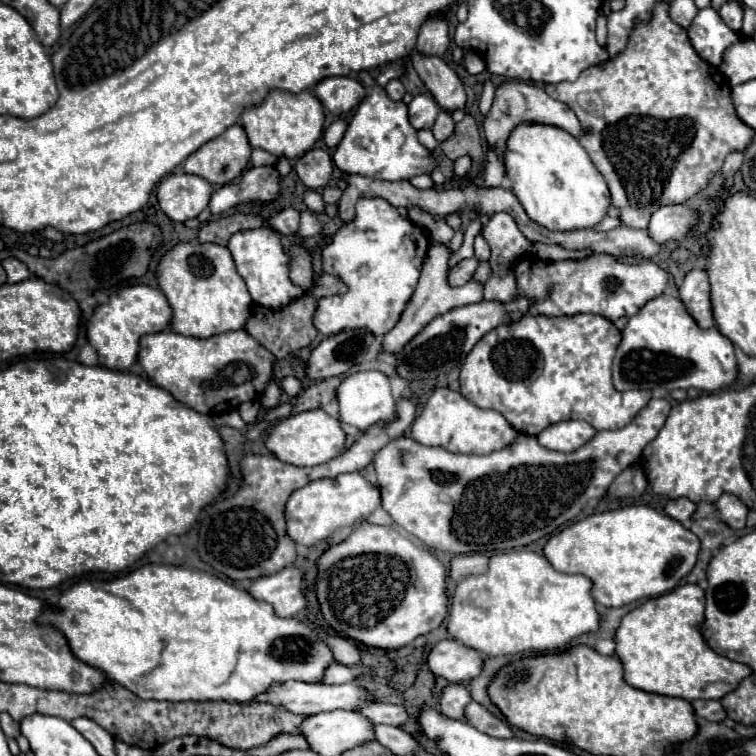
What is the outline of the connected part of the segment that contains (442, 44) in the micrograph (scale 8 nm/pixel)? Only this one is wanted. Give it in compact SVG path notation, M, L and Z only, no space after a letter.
M433 17L429 19L421 31L419 31L419 39L417 39L417 47L415 51L419 55L425 57L443 57L445 51L449 47L449 37L447 37L447 19L445 17Z

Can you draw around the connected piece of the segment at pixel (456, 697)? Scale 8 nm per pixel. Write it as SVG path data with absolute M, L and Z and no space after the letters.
M451 683L451 685L443 687L443 691L437 699L437 705L443 715L447 715L451 719L463 719L463 707L469 701L471 701L471 697L469 697L469 691L465 689L465 685Z

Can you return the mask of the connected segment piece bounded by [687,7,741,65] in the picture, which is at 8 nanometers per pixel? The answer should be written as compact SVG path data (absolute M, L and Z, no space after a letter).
M705 7L699 11L691 27L687 29L687 35L701 59L711 65L719 65L723 61L723 53L741 39L737 31L723 23L713 7Z

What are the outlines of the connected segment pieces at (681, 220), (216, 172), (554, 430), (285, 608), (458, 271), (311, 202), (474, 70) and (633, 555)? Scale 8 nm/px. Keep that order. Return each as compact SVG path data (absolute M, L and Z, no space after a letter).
M667 205L659 207L649 221L649 235L657 243L665 243L669 239L683 239L685 233L695 225L695 211L685 205Z
M241 125L229 127L217 139L205 143L183 163L185 173L199 175L213 185L231 183L251 159L251 145Z
M561 421L561 423L553 423L547 429L543 429L537 435L537 439L547 449L569 453L569 451L579 449L587 441L591 441L595 433L597 429L593 429L585 421Z
M287 567L275 575L255 579L247 593L257 601L273 605L277 617L293 617L305 607L301 575L297 567Z
M471 257L471 259L463 259L463 261L459 261L459 263L449 271L449 285L451 285L451 287L465 285L465 283L473 277L475 267L477 267L477 257Z
M305 191L305 195L303 195L303 203L311 209L311 211L317 211L317 213L323 213L323 199L321 199L321 195L317 193L317 191Z
M467 51L467 53L465 53L463 65L465 65L465 69L467 69L471 75L479 75L479 73L485 69L483 57L481 57L479 53L475 53L475 51Z
M629 505L587 515L555 533L543 547L543 555L553 569L591 579L591 595L595 603L605 607L621 607L675 589L693 569L697 551L699 539L689 529L647 505Z

